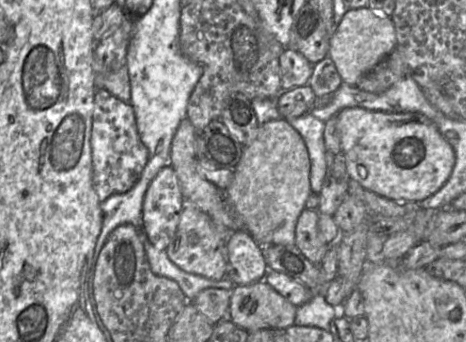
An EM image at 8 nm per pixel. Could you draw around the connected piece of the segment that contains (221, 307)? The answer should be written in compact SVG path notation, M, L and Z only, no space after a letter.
M206 288L191 301L206 321L216 325L228 312L231 292L219 288Z

